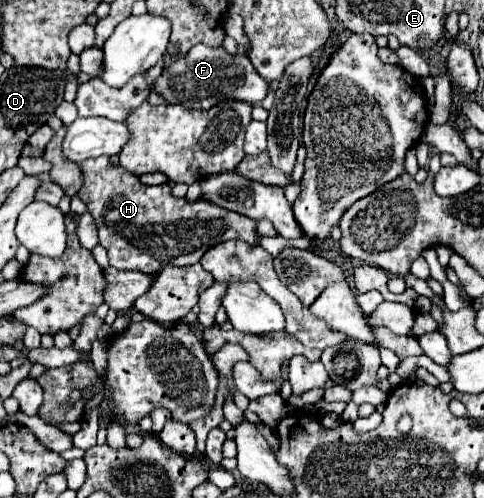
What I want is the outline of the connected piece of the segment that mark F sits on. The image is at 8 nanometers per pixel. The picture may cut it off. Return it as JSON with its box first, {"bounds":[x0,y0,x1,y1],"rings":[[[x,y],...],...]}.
{"bounds":[151,44,267,110],"rings":[[[197,44],[189,50],[189,54],[185,58],[177,60],[169,70],[165,70],[157,78],[157,82],[153,84],[151,90],[163,94],[169,104],[181,104],[185,108],[207,110],[227,98],[257,104],[267,94],[267,82],[257,74],[257,70],[253,68],[253,64],[249,62],[247,56],[227,54],[223,50],[223,46],[209,48],[209,46]]]}

